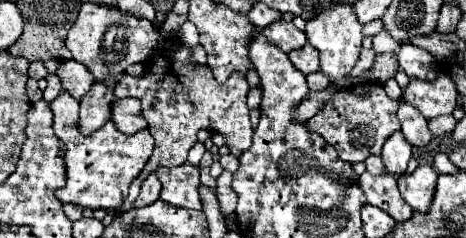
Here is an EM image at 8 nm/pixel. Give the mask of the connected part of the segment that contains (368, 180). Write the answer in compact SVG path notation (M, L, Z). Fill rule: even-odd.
M364 172L360 176L360 186L368 198L370 206L378 206L386 214L390 214L396 222L408 220L414 210L406 206L398 192L398 184L392 174L382 174L382 176L372 176L370 172Z

